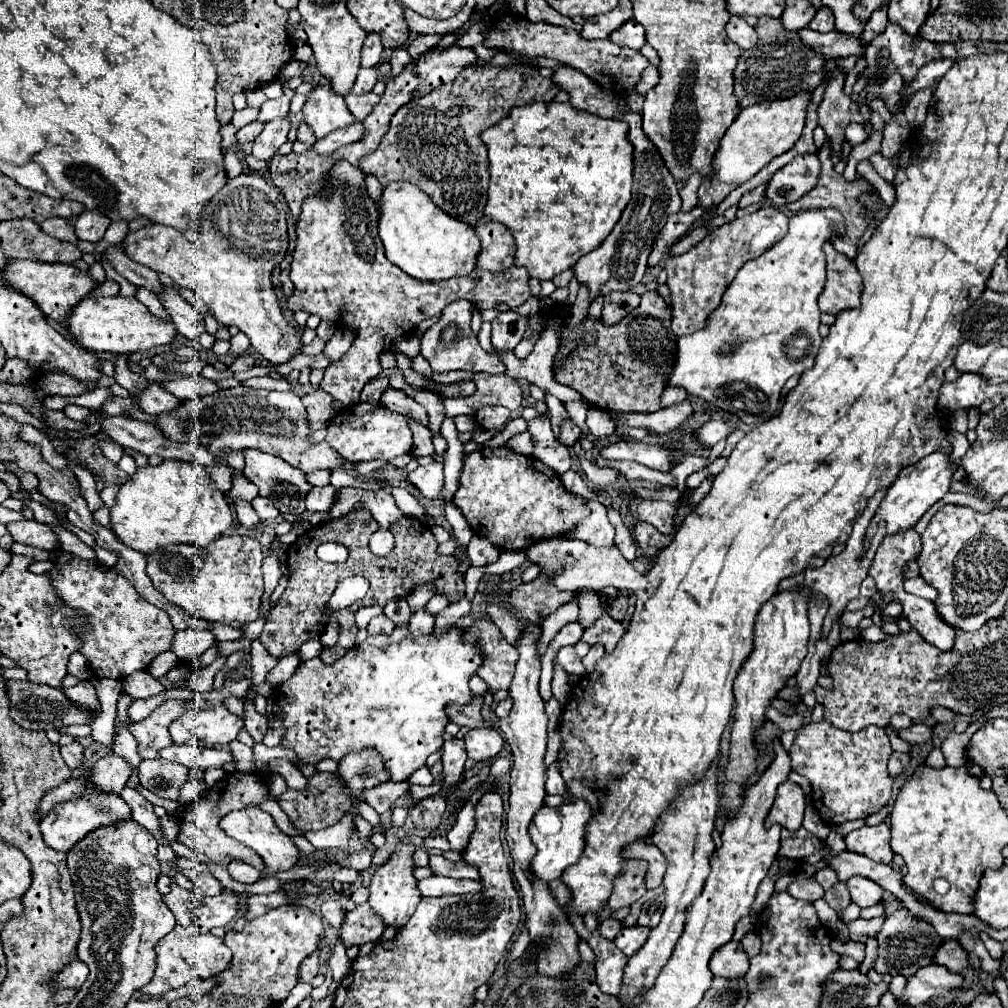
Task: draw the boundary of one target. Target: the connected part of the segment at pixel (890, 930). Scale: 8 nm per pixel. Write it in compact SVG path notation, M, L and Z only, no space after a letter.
M899 908L891 916L887 916L881 932L877 934L877 940L879 940L879 958L875 962L875 970L879 974L885 972L889 972L891 976L903 974L907 978L915 974L919 968L931 964L939 946L943 944L943 938L935 932L935 928L929 922L913 916L907 908Z

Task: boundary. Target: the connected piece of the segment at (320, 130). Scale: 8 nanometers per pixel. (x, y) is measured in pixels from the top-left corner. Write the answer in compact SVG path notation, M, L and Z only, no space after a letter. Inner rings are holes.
M315 84L315 88L311 90L303 106L303 120L317 138L323 138L333 130L351 126L355 122L345 106L343 96L333 92L331 86L323 84Z

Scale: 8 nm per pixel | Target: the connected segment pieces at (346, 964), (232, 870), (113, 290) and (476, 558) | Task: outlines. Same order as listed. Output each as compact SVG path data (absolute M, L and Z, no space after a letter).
M338 939L329 960L333 981L340 983L351 970L351 960L346 955L346 949Z
M233 860L227 870L229 870L229 874L231 874L233 880L243 882L243 884L253 884L253 882L257 882L259 876L261 876L259 870L255 870L253 866L249 866L249 864L243 862L243 860Z
M105 280L105 284L95 288L91 294L97 294L97 296L115 296L115 294L119 294L119 284L115 280Z
M473 536L467 548L467 556L473 566L487 566L499 558L499 548L491 542L485 542L481 536Z

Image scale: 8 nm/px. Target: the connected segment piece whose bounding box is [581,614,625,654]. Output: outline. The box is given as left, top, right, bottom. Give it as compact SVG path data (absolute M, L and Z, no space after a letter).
M609 614L601 616L591 628L587 628L581 636L582 642L601 644L605 648L605 654L611 654L621 640L625 628L621 622L615 622Z

